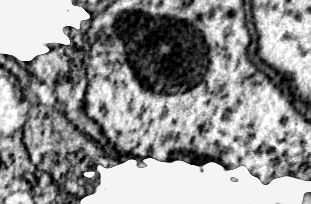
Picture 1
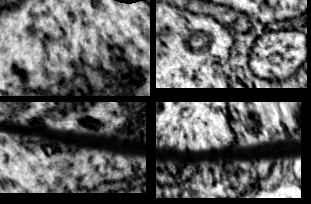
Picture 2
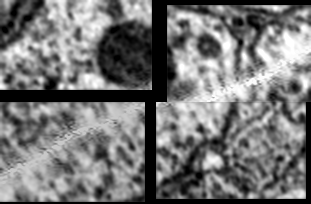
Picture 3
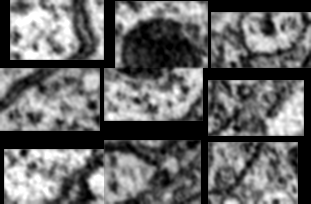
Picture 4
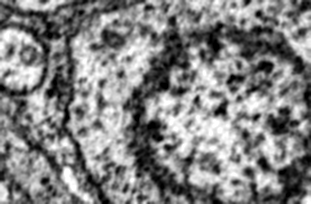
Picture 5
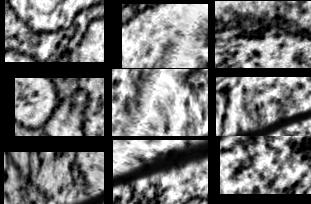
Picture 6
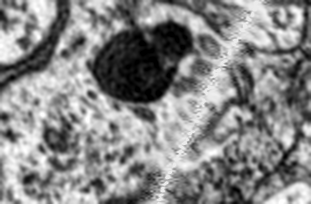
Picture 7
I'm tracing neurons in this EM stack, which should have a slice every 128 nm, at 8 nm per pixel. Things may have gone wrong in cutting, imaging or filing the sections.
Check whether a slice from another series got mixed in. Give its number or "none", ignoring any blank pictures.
none

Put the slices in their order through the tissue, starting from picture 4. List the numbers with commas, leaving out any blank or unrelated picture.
4, 1, 7, 3, 2, 5, 6

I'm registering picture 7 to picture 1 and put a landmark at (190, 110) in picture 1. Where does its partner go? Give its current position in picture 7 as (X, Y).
(119, 115)

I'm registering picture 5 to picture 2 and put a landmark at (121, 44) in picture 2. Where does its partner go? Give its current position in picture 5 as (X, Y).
(178, 32)

